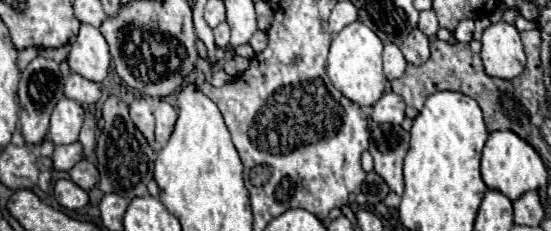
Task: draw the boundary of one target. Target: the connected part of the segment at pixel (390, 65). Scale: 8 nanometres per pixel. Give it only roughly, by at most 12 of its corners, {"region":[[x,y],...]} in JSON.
{"region":[[385,44],[383,70],[387,80],[405,72],[399,46]]}

